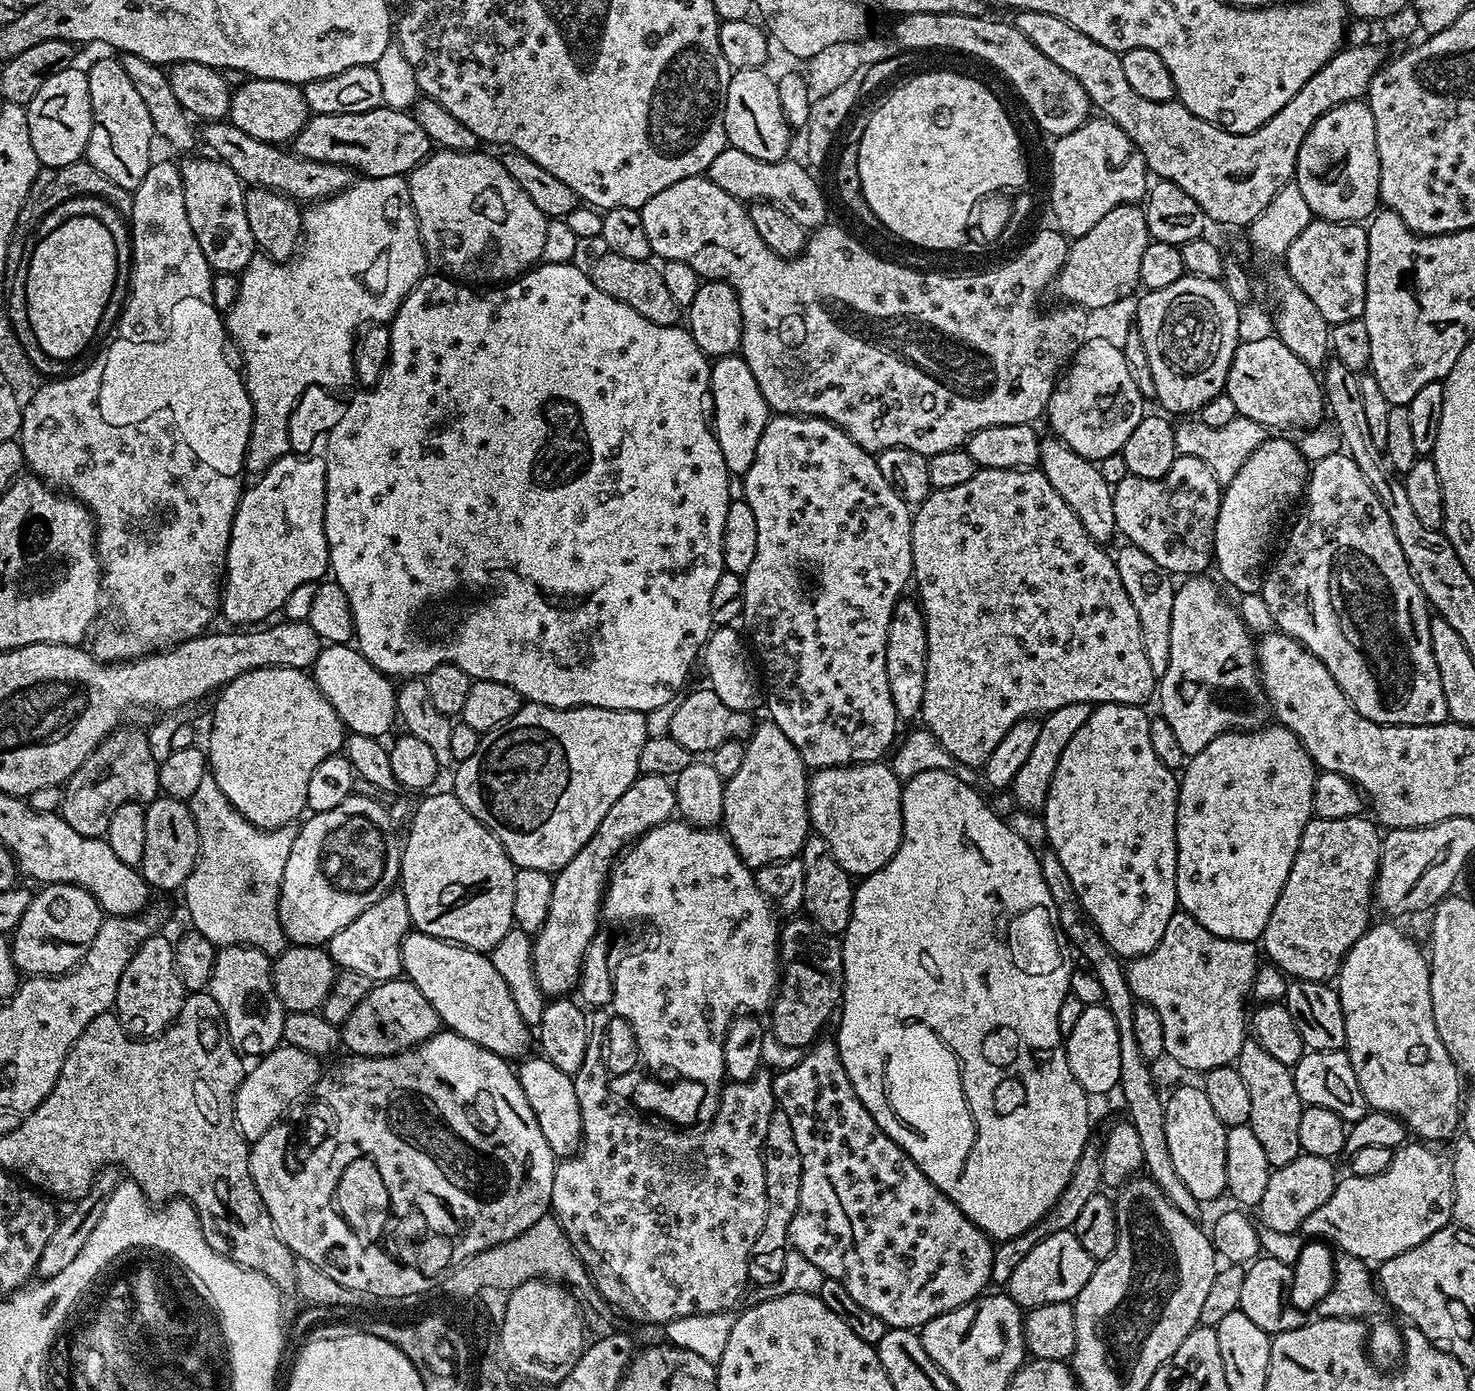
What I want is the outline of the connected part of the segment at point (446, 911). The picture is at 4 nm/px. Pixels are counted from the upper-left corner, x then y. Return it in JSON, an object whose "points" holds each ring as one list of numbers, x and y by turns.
{"points":[[451,791,436,792,428,796,416,808,412,825,408,828,408,840,403,841,400,853,399,887,410,910,412,928,425,932,439,940,460,944,487,953,498,946,504,935,514,928,514,878,517,867,504,853,500,839,488,829]]}

